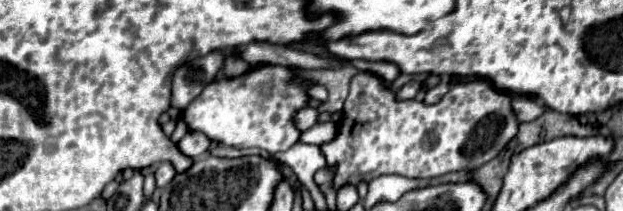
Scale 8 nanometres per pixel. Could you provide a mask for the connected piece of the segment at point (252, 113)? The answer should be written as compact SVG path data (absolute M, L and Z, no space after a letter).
M266 65L250 69L248 73L232 79L220 79L204 87L204 91L182 111L182 119L188 131L200 131L208 139L234 145L234 147L260 147L272 155L290 149L300 131L292 117L308 101L304 85L310 81L294 79L294 73L280 65Z

